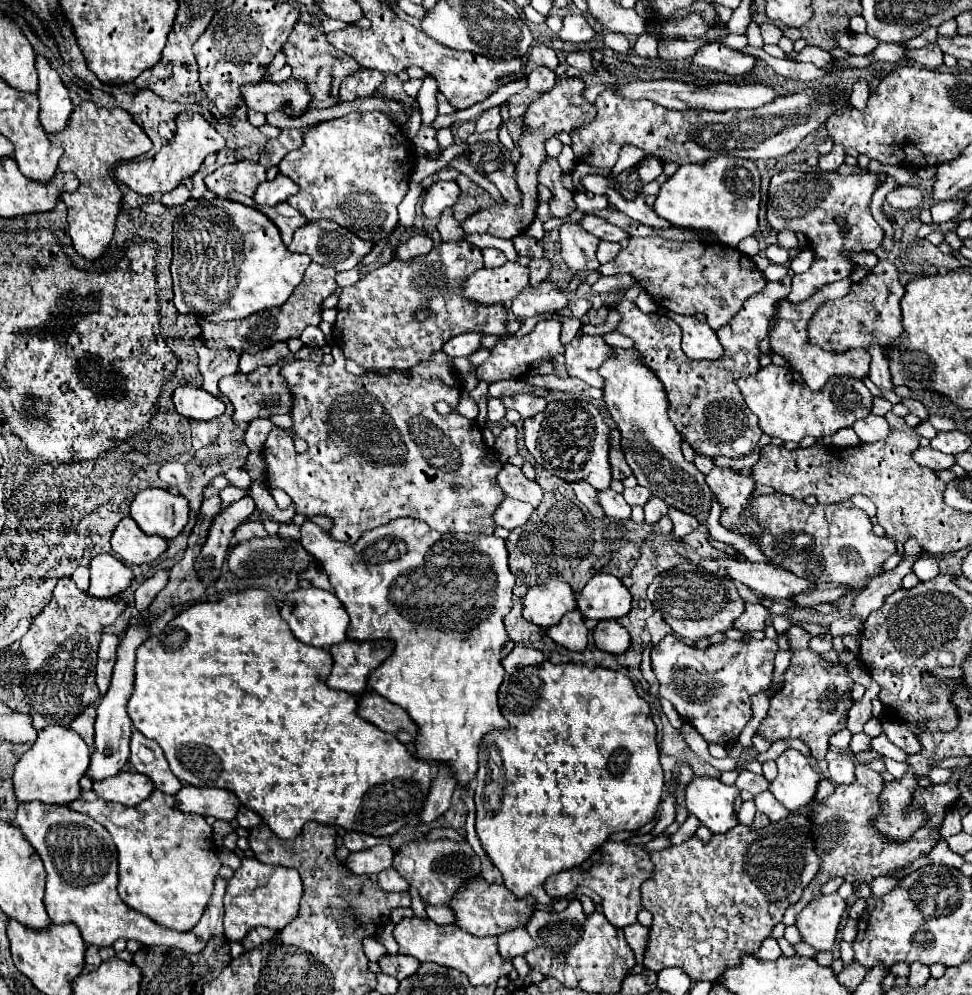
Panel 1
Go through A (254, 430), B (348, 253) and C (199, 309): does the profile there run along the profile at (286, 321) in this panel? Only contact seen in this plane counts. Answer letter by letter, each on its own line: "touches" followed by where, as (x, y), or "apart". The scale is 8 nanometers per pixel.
A: apart
B: touches (324, 266)
C: touches (259, 311)

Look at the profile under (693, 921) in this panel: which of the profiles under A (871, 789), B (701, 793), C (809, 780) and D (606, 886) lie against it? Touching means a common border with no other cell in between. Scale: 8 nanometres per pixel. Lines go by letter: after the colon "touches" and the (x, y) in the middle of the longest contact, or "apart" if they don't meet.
A: touches (814, 851)
B: touches (727, 831)
C: touches (801, 809)
D: touches (647, 880)

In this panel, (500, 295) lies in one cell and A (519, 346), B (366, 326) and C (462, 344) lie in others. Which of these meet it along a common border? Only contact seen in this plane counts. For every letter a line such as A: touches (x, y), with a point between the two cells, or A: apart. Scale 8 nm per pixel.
A: apart
B: touches (473, 301)
C: apart

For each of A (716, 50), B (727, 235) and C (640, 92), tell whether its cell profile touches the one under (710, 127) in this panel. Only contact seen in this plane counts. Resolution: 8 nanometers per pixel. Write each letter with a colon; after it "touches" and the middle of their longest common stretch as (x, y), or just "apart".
A: apart
B: touches (718, 156)
C: touches (691, 108)

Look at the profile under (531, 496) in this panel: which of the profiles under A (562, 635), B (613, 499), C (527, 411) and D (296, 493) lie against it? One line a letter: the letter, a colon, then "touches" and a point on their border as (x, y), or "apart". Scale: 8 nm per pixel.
A: apart
B: apart
C: apart
D: touches (499, 484)

